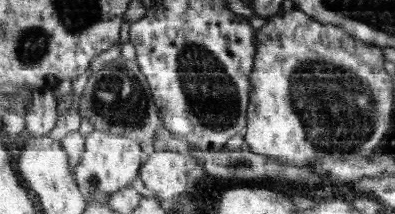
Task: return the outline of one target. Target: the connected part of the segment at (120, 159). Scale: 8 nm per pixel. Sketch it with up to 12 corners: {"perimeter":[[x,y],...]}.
{"perimeter":[[108,131],[86,137],[72,167],[82,191],[126,191],[140,177],[140,141]]}

